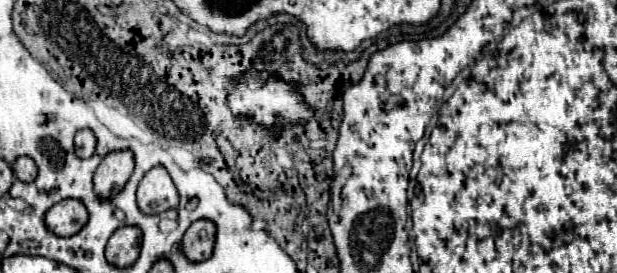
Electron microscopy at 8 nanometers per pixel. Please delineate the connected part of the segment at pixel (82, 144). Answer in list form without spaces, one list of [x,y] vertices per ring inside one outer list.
[[[83,129],[75,135],[75,155],[81,157],[81,159],[87,159],[95,153],[95,135],[89,131],[89,129]]]

